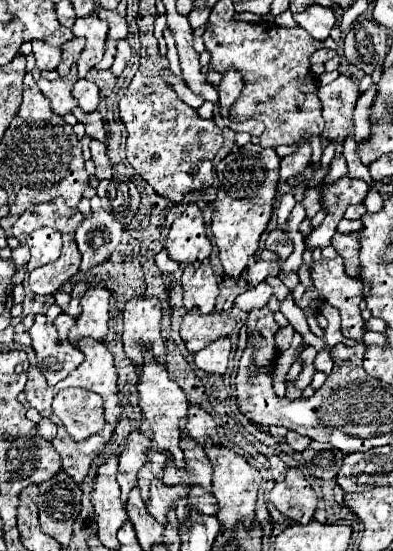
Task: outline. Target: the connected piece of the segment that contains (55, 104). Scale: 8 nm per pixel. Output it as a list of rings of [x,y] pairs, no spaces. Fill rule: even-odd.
[[[75,69],[71,71],[69,77],[59,77],[57,81],[45,81],[45,79],[37,81],[41,93],[51,101],[51,109],[57,115],[65,115],[73,111],[73,107],[77,107],[77,99],[71,95],[71,87],[75,81],[77,81]]]

